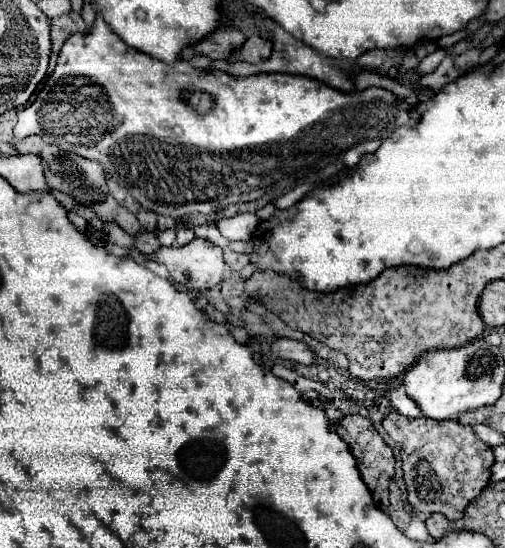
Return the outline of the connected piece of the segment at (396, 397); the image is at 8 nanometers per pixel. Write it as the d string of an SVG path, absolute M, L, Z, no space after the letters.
M403 388L393 390L389 398L391 398L393 408L395 408L399 414L403 414L403 416L407 416L407 418L419 418L419 416L423 416L421 408L415 404L413 398L407 396L407 392L405 392Z

